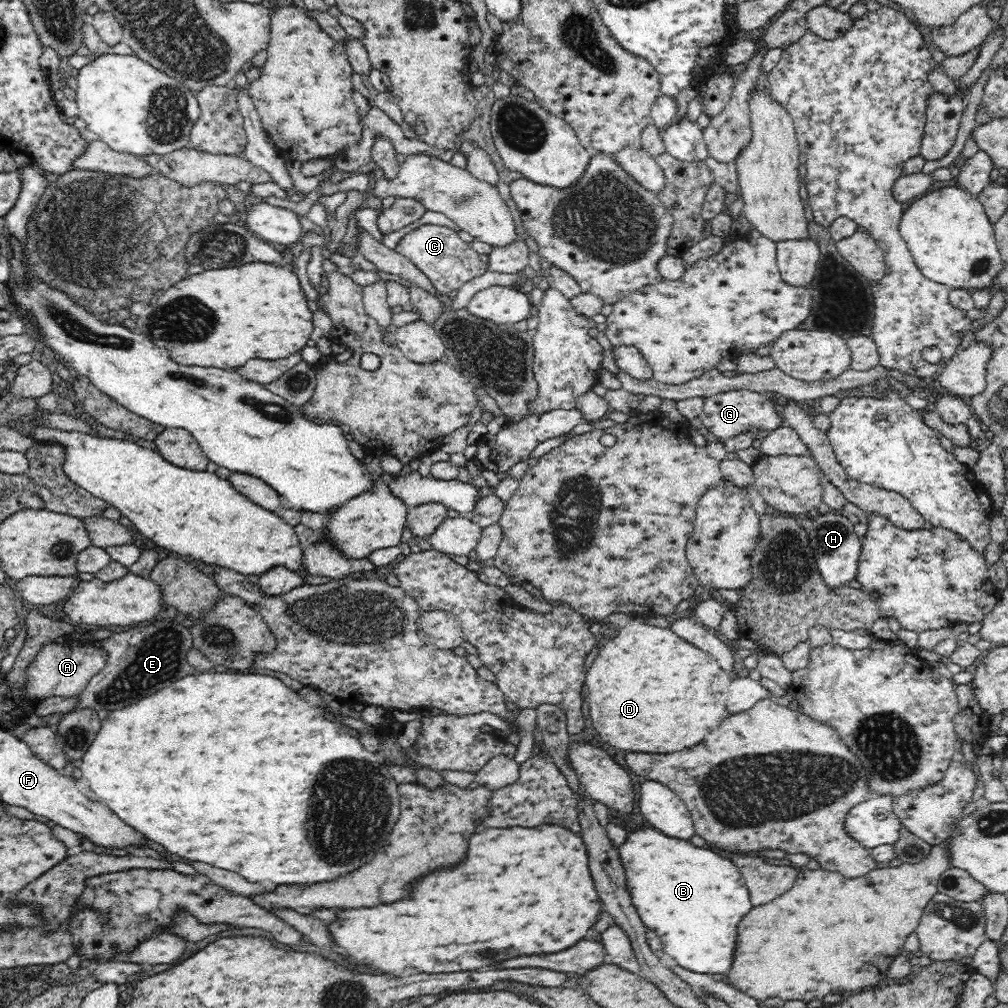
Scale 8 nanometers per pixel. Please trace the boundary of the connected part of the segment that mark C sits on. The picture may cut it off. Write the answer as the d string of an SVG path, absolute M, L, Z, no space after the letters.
M421 225L406 234L395 250L408 257L428 277L439 297L458 290L468 280L482 276L487 271L487 264L480 261L479 254L472 249L472 245L462 241L456 231L446 226Z

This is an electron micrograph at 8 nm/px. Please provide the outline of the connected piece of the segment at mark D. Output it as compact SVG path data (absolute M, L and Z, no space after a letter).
M613 614L604 620L606 626L619 626L620 636L606 642L586 676L590 720L600 738L616 748L630 752L672 754L704 742L706 734L716 728L730 712L726 710L726 688L734 679L732 672L724 672L716 660L704 650L684 642L668 627L656 628L643 616Z

